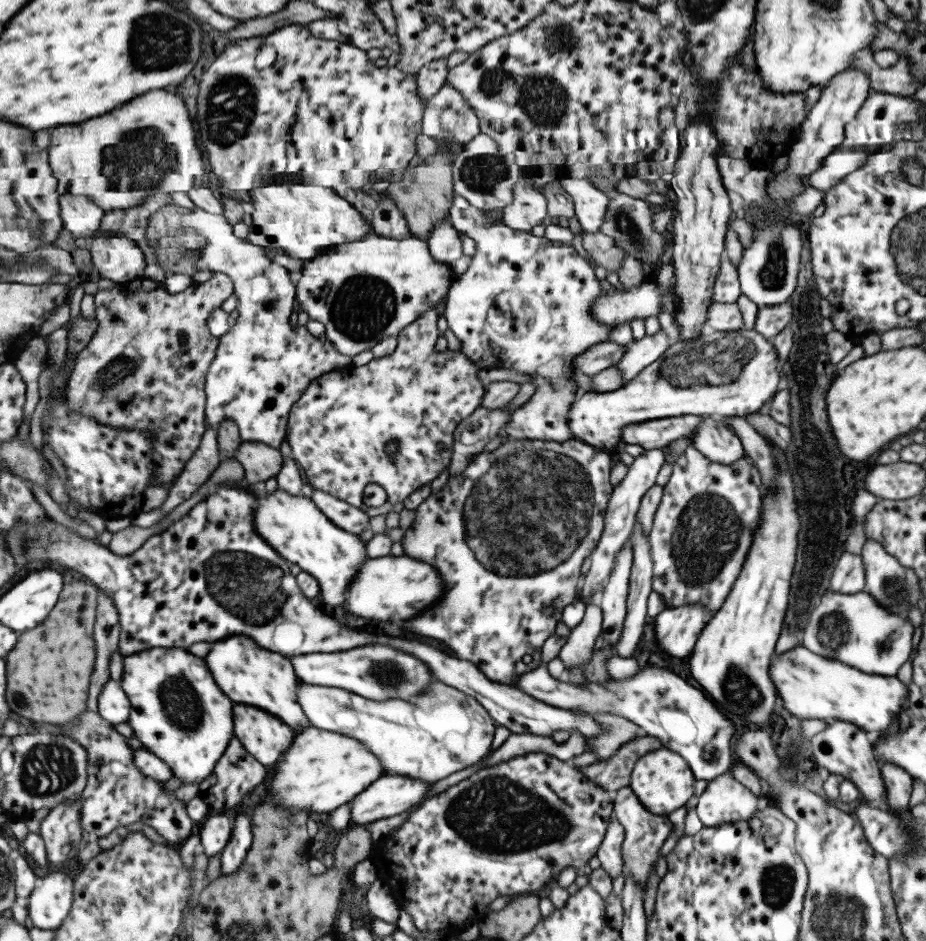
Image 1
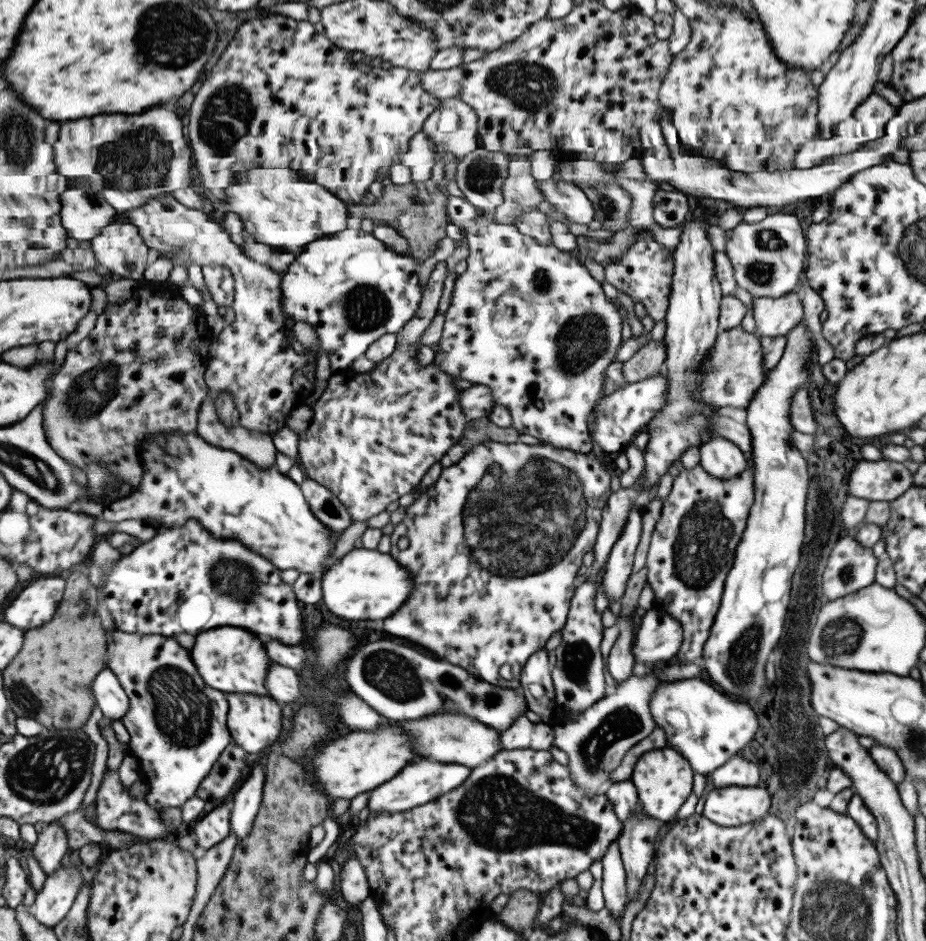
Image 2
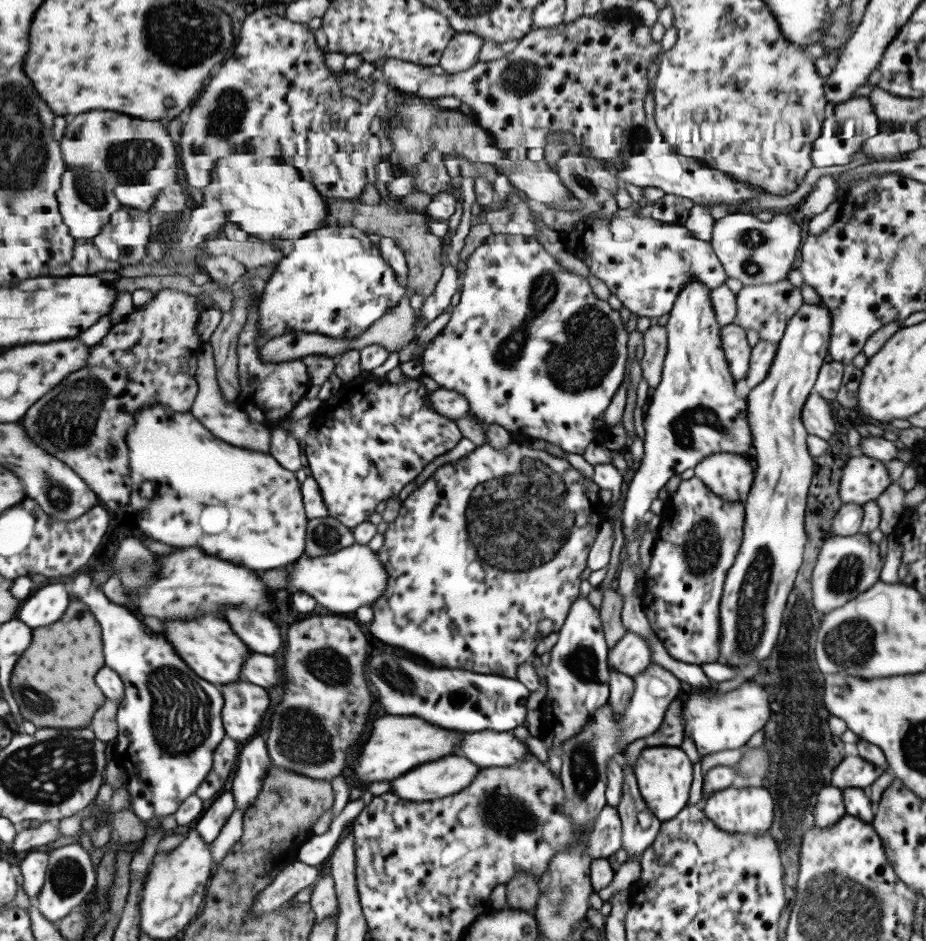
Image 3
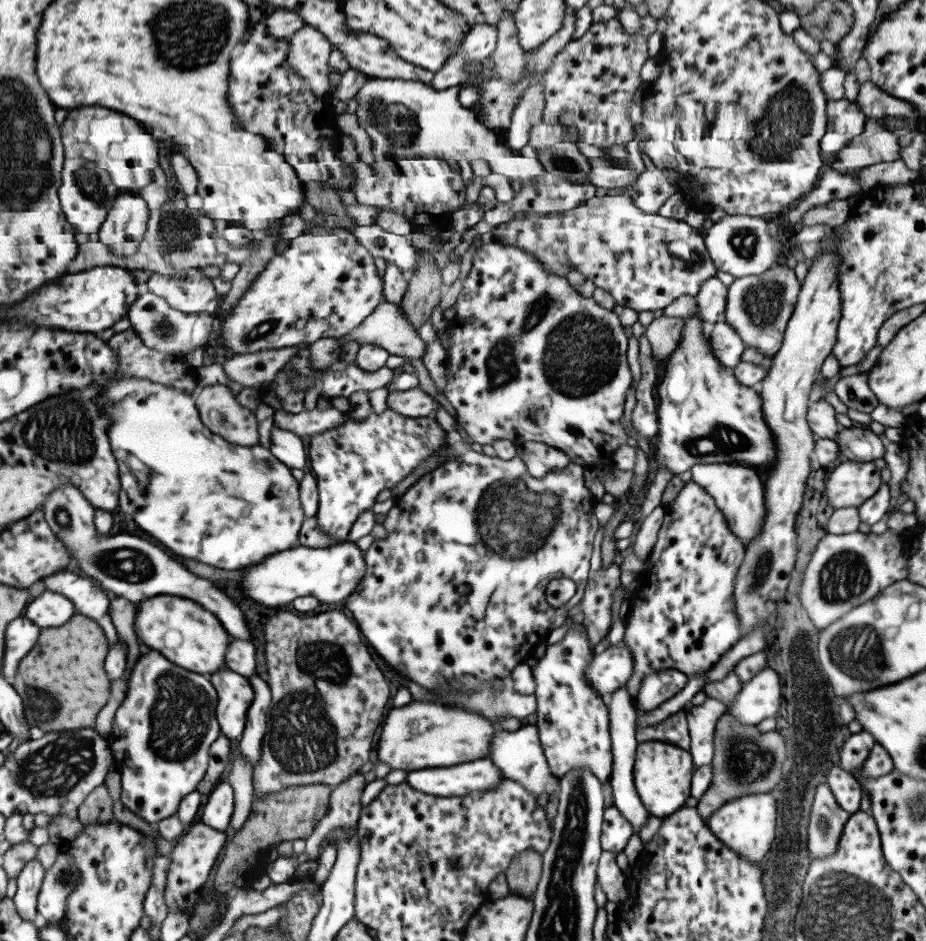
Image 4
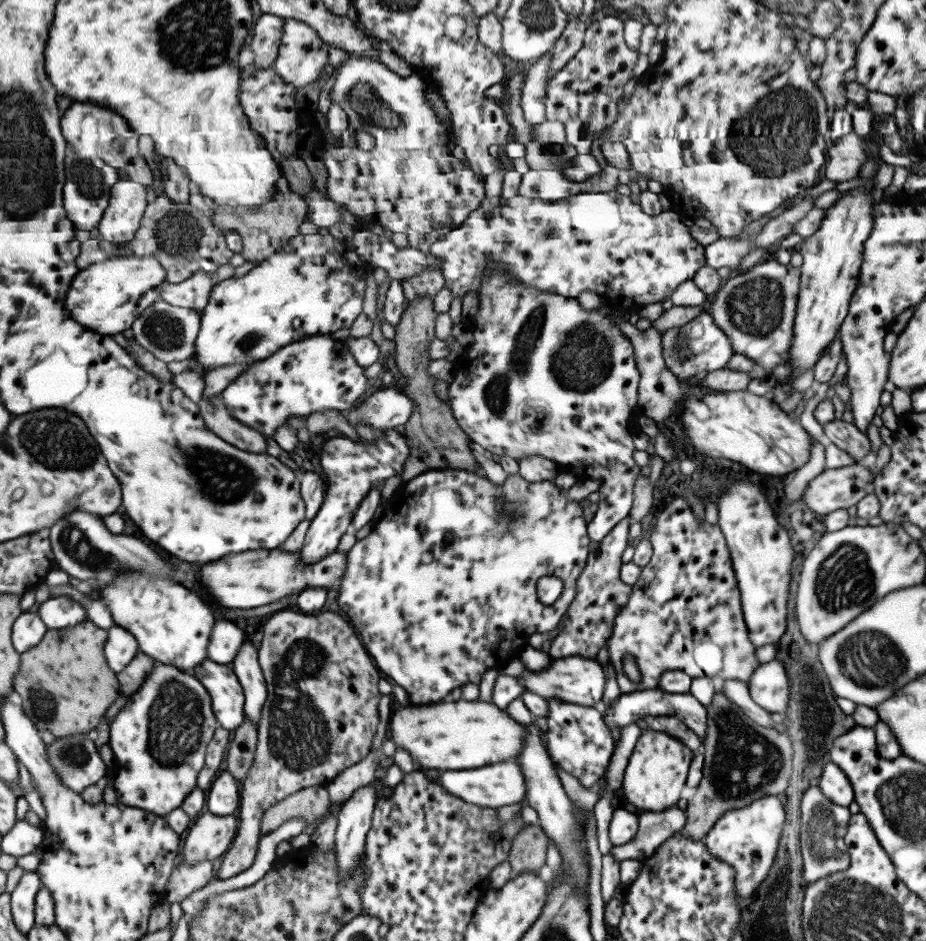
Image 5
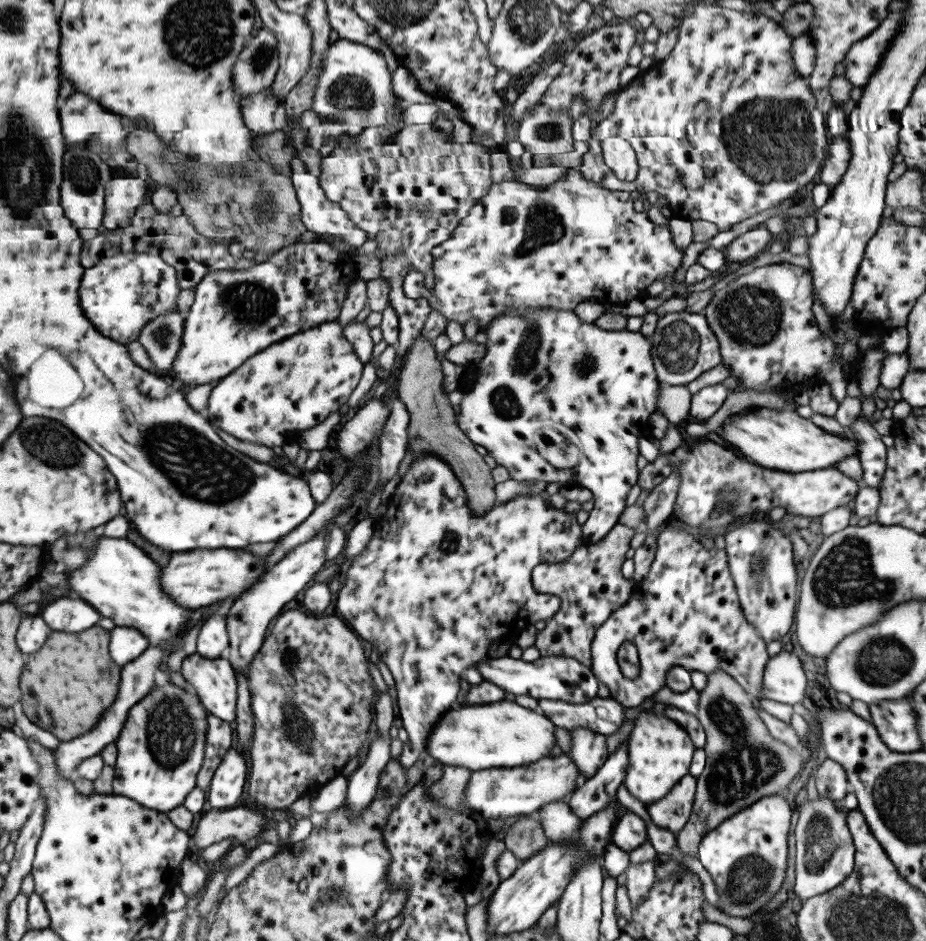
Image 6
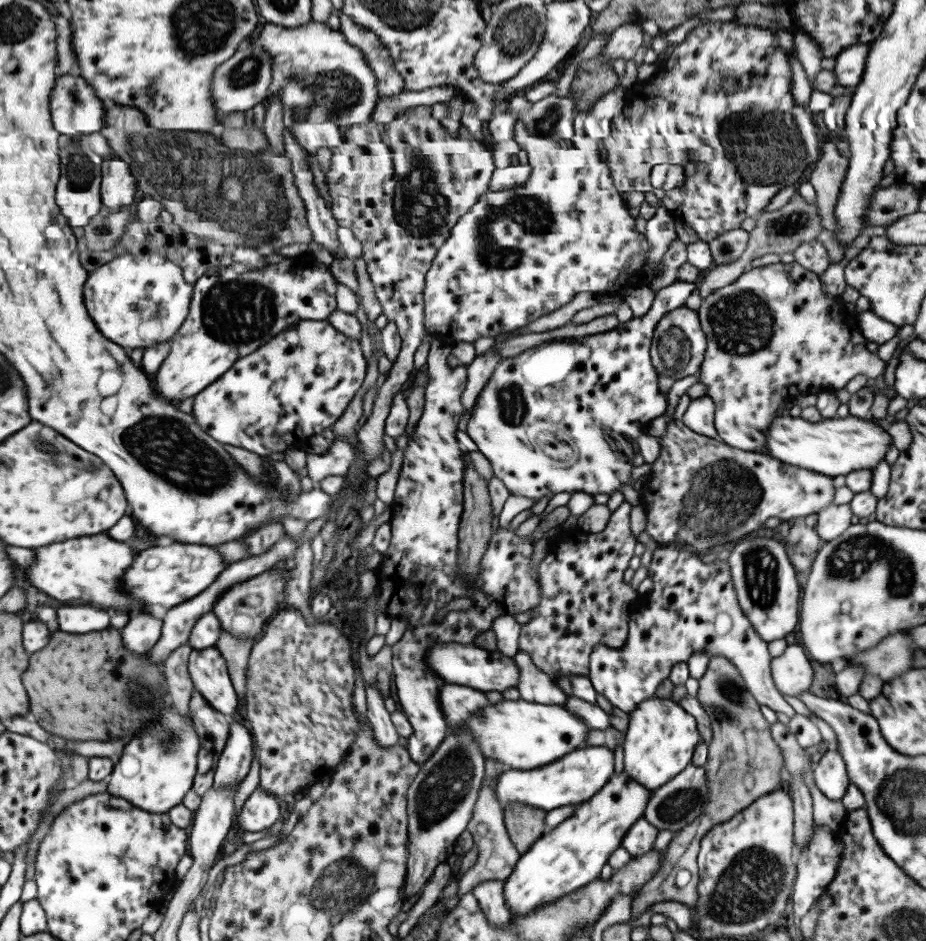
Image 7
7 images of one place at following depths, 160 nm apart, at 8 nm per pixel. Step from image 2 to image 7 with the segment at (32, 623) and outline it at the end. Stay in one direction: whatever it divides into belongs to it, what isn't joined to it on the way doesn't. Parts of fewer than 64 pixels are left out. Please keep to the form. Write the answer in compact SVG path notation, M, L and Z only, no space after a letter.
M87 605L65 606L56 610L59 630L83 634L109 626L110 613Z

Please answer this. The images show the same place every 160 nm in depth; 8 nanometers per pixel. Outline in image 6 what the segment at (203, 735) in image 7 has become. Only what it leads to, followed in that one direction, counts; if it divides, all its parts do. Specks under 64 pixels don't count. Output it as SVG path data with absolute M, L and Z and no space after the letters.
M206 712L206 733L204 740L204 759L196 774L196 787L203 792L209 786L213 771L221 762L227 749L233 746L232 724Z

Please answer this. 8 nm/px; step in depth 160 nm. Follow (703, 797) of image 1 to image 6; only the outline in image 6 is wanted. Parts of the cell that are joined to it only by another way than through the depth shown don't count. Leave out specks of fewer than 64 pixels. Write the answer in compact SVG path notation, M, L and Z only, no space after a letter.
M775 793L753 801L753 804L729 815L719 826L704 833L699 841L695 858L713 880L717 894L716 908L723 914L747 919L767 905L773 895L779 891L785 877L786 860L790 858L787 835L792 830L790 821L794 818L791 809L785 798Z

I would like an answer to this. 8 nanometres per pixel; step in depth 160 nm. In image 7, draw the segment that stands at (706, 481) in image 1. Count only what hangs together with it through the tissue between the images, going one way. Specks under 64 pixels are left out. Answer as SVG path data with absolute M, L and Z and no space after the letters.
M669 544L669 545L656 545L653 550L652 557L647 568L648 577L651 579L652 588L643 596L638 596L638 603L632 604L628 613L628 633L622 646L621 650L615 650L604 644L596 644L594 648L591 649L588 657L588 673L586 677L590 680L592 687L595 689L597 694L601 694L605 700L608 700L614 708L622 710L624 713L630 713L642 700L646 698L651 698L654 696L655 688L659 686L659 683L664 679L668 678L671 668L678 663L686 663L689 660L689 656L692 652L703 651L708 659L715 658L715 656L723 656L727 658L727 661L731 662L732 666L735 666L735 669L739 671L747 690L751 693L751 696L755 698L755 702L761 706L767 706L775 713L783 713L791 718L794 715L794 710L785 702L785 699L782 697L782 694L776 689L773 679L770 675L770 661L772 657L769 654L767 643L764 640L759 638L759 635L754 631L754 628L751 626L751 623L747 620L747 617L742 613L742 610L739 608L738 600L735 596L734 588L732 587L730 570L728 564L725 560L715 559L709 564L705 564L701 561L700 555L692 553L689 548L685 545L679 544Z

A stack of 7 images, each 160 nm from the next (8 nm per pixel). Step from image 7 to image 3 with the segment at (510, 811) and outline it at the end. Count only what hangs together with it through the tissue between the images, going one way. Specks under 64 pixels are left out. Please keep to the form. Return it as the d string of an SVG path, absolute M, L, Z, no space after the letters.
M519 872L504 885L506 893L506 905L519 910L531 912L531 908L537 904L539 896L538 880L527 872Z

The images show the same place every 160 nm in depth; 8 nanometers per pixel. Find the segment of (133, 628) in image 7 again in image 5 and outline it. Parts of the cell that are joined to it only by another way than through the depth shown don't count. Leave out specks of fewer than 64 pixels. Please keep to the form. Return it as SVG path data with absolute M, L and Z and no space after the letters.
M115 624L107 630L107 634L105 660L113 672L121 672L137 654L137 641L131 633Z

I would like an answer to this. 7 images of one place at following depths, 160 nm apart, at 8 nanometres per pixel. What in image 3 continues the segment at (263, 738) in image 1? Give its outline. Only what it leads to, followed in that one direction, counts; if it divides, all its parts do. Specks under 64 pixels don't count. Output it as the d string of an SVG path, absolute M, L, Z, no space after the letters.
M243 678L229 684L220 684L217 687L223 699L220 717L224 734L241 745L245 744L251 737L260 734L261 730L264 730L261 728L263 714L267 712L267 706L269 706L267 691Z

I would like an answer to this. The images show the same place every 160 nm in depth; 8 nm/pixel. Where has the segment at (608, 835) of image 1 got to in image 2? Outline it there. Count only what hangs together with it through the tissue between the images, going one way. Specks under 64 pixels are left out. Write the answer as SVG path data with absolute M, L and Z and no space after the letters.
M616 840L607 847L598 862L602 867L601 893L605 901L604 907L609 910L617 923L627 905L627 892L625 892L624 869Z

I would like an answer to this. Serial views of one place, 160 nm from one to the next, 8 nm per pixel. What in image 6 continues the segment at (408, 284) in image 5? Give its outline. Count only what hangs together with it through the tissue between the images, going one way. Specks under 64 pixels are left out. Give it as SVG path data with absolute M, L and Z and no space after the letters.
M410 126L409 128L402 128L401 130L399 130L395 133L393 141L383 143L383 144L381 144L379 146L375 146L373 148L377 148L377 154L373 153L372 156L367 156L367 155L365 155L365 156L349 156L349 154L345 153L345 156L341 156L341 158L339 158L339 156L335 156L335 158L333 156L329 156L329 157L326 156L325 158L322 158L320 160L320 171L319 171L319 176L317 178L318 178L319 186L323 189L325 198L327 198L327 200L330 200L331 202L334 202L337 205L339 205L339 208L341 208L341 210L345 211L347 218L352 222L352 224L354 224L357 229L362 230L362 232L366 235L366 238L373 238L373 240L375 240L375 242L377 242L376 248L379 250L383 250L383 252L385 252L385 258L382 258L381 260L379 260L379 268L380 268L380 270L379 270L379 276L380 277L379 278L385 280L385 282L387 282L387 284L389 286L389 291L387 292L388 306L390 306L395 311L395 314L397 315L397 318L398 318L398 342L395 344L396 355L394 357L394 368L391 369L390 373L385 374L386 378L390 378L392 376L391 381L395 381L396 383L387 383L387 385L388 385L387 390L385 390L385 393L381 397L381 402L387 402L387 405L390 405L389 398L391 398L391 394L393 394L393 389L395 389L397 387L397 377L396 376L397 376L398 372L400 371L399 366L401 363L401 358L404 358L404 353L413 344L414 338L418 334L420 334L420 330L423 328L423 323L425 322L426 316L432 311L432 308L429 306L428 300L426 298L420 297L420 298L411 299L411 298L405 297L405 295L403 295L403 290L401 289L401 283L403 282L403 278L405 278L405 274L407 274L407 272L409 272L409 270L417 270L417 272L421 272L421 274L423 274L423 286L425 286L429 290L433 286L431 249L434 246L437 246L438 244L443 243L444 240L447 240L447 238L449 238L450 232L458 225L458 222L462 218L465 218L467 211L472 206L475 206L475 204L478 203L479 198L481 198L485 193L487 193L487 190L489 190L490 185L491 185L491 175L490 175L490 153L491 153L491 149L488 149L488 148L484 147L483 145L471 142L470 140L467 141L465 144L459 144L458 142L455 142L453 140L453 138L451 137L450 134L447 134L446 132L441 131L440 129L438 129L435 126Z

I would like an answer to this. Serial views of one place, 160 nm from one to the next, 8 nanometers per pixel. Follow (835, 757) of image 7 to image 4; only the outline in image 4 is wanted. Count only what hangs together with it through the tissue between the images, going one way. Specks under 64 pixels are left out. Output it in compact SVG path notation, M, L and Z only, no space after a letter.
M839 765L832 766L825 782L835 802L848 813L859 811L859 801L863 795L862 787L852 774L843 770Z

